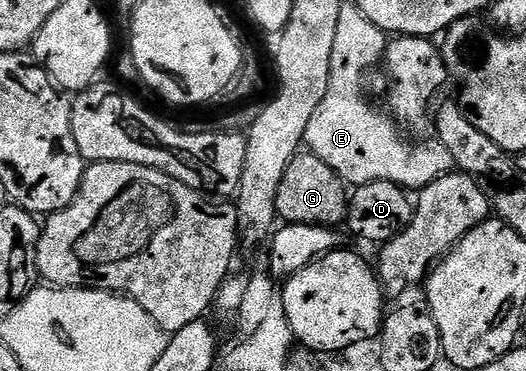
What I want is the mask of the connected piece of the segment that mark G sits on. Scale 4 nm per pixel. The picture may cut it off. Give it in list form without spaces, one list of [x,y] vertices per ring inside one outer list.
[[[300,154],[293,157],[285,174],[281,178],[281,190],[277,190],[275,214],[280,221],[289,224],[326,224],[339,226],[346,221],[349,192],[339,176],[325,164],[321,158],[312,154]]]

